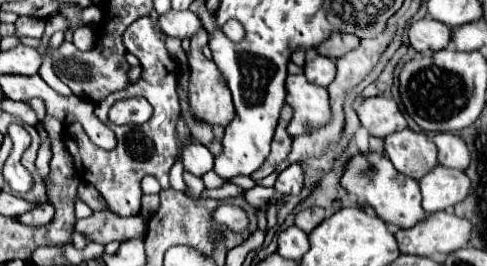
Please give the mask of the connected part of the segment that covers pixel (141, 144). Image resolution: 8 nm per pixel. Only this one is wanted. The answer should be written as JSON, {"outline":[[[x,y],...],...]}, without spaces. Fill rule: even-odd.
{"outline":[[[149,17],[137,19],[123,35],[123,43],[129,53],[137,55],[143,65],[143,75],[137,83],[131,83],[125,91],[117,91],[109,95],[105,101],[101,101],[95,107],[95,115],[115,133],[117,147],[111,151],[105,151],[97,147],[87,133],[81,129],[79,123],[71,123],[65,127],[65,145],[71,157],[75,159],[77,173],[97,187],[97,191],[107,199],[109,209],[121,217],[137,215],[139,213],[139,199],[141,189],[139,183],[145,175],[153,175],[161,179],[161,187],[169,189],[169,169],[175,163],[177,155],[177,141],[175,141],[175,123],[179,119],[179,99],[177,99],[177,65],[169,57],[165,49],[165,35],[159,35],[151,23]],[[131,97],[145,97],[151,107],[153,115],[143,125],[113,125],[107,117],[111,105],[119,99],[131,99]]]}

